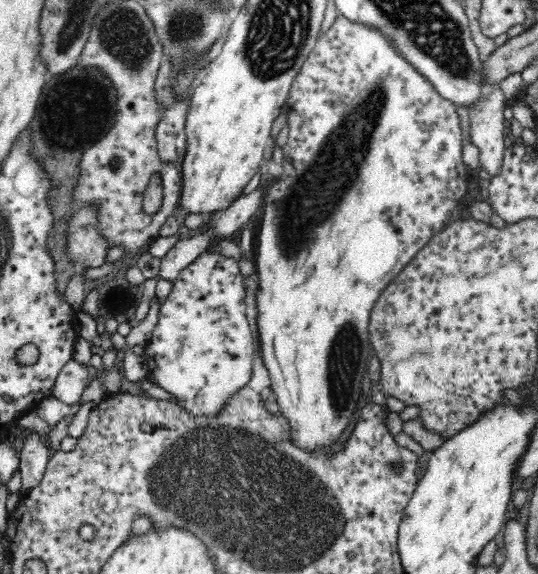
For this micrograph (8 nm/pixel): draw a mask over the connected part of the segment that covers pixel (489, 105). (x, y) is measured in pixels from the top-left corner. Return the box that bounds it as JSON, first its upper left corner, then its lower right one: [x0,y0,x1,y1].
[468,89,508,177]

